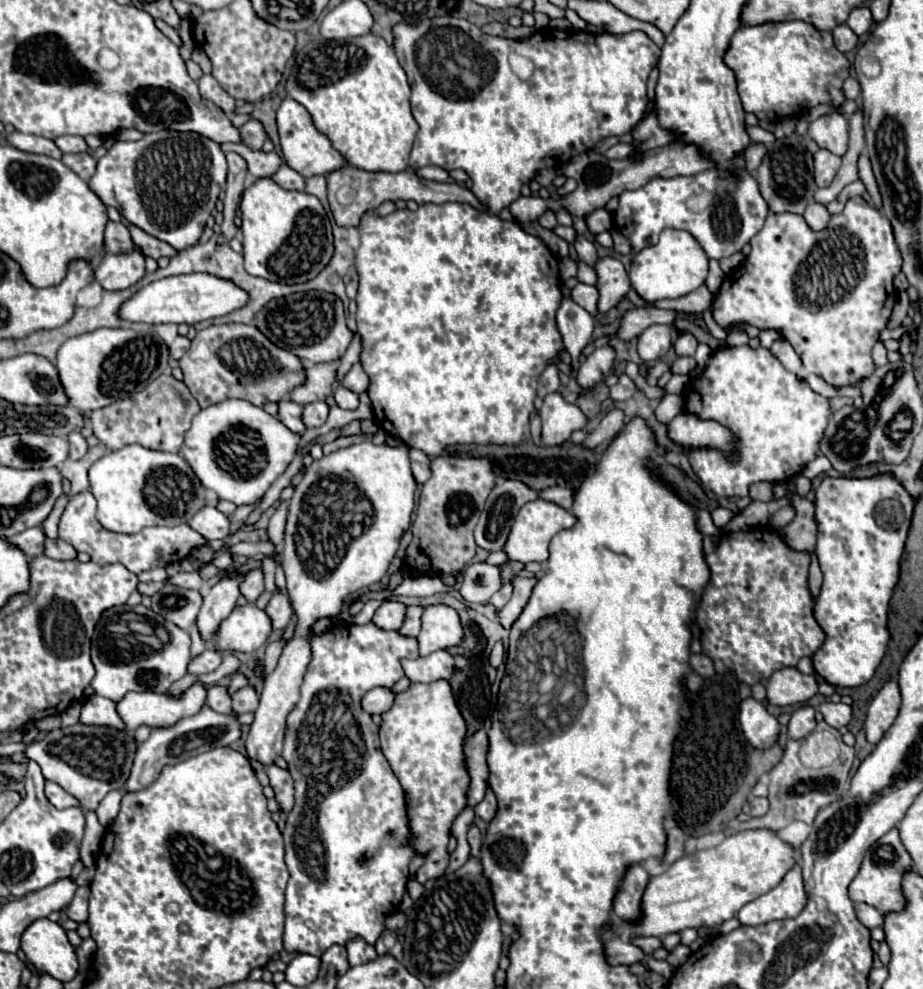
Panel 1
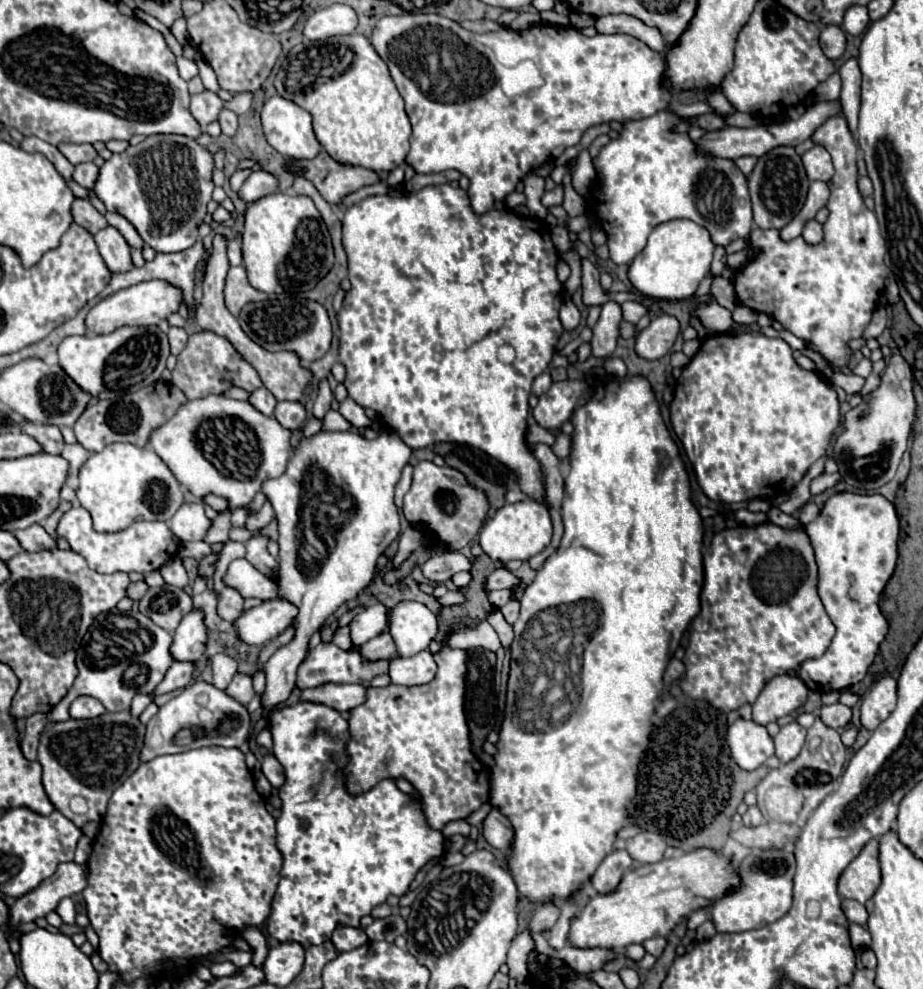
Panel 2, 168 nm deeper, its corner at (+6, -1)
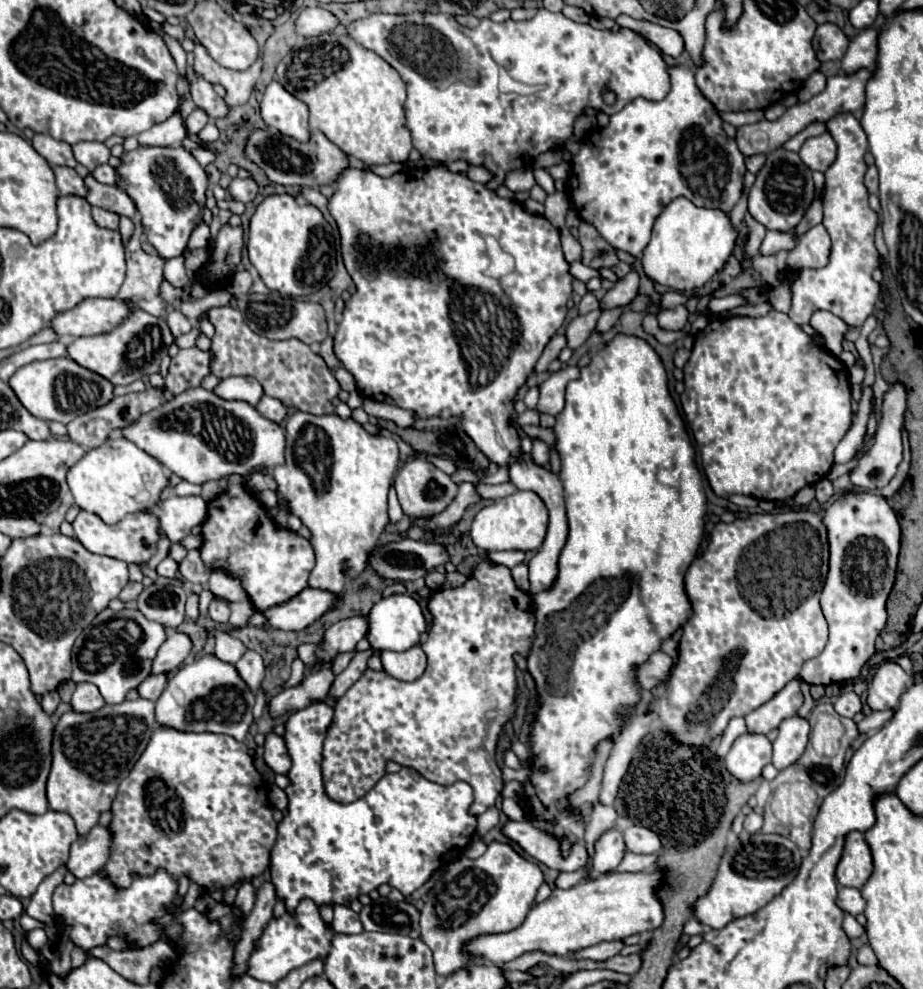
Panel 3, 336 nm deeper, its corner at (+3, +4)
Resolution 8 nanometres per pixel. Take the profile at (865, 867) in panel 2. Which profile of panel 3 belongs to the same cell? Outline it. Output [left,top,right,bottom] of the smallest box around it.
[837,832,873,888]

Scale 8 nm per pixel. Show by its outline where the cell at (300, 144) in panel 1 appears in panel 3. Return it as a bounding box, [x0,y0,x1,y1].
[261,80,309,142]

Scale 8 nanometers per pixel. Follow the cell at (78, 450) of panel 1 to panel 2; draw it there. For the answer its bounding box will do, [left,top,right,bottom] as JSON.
[14,419,64,455]

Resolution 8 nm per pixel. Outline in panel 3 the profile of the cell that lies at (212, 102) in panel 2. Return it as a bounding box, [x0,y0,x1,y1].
[187,108,209,134]

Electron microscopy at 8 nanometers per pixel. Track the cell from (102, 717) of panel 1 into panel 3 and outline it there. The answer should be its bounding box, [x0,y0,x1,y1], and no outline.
[71,684,105,712]

